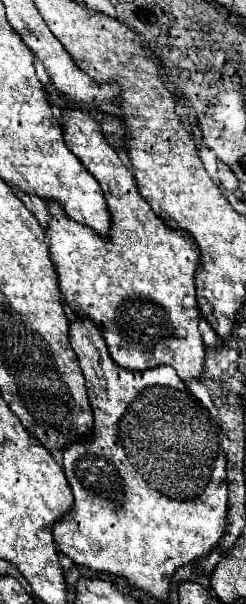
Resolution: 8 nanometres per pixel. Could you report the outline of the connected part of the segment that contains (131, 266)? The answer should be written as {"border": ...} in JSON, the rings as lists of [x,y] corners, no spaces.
{"border":[[[80,109],[64,111],[64,141],[66,147],[82,161],[82,165],[102,185],[108,211],[112,215],[110,227],[112,243],[104,241],[92,229],[72,223],[56,203],[48,203],[52,221],[46,233],[50,237],[50,259],[54,261],[58,271],[60,293],[64,295],[66,303],[78,317],[90,317],[96,323],[108,345],[110,357],[120,367],[128,371],[146,371],[158,365],[172,365],[182,381],[200,379],[204,373],[206,347],[198,331],[200,311],[194,283],[194,275],[200,263],[198,243],[186,231],[172,231],[162,223],[158,215],[154,215],[150,205],[138,193],[134,175],[122,163],[118,153],[104,141],[100,125],[88,113]]]}

